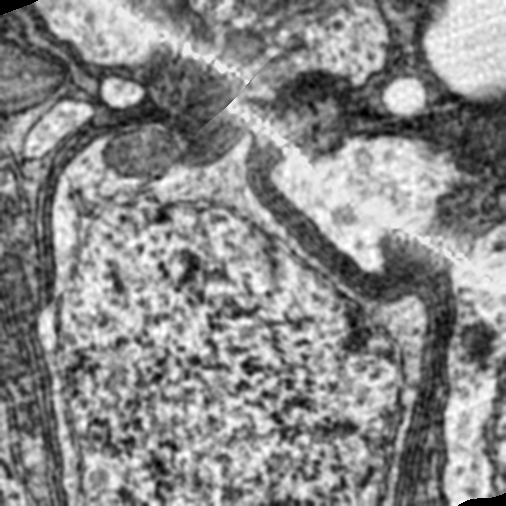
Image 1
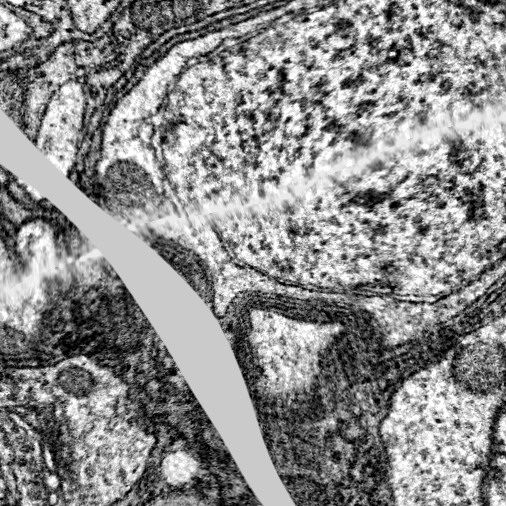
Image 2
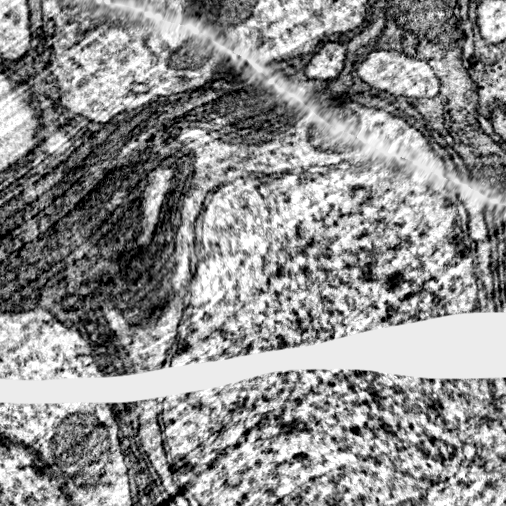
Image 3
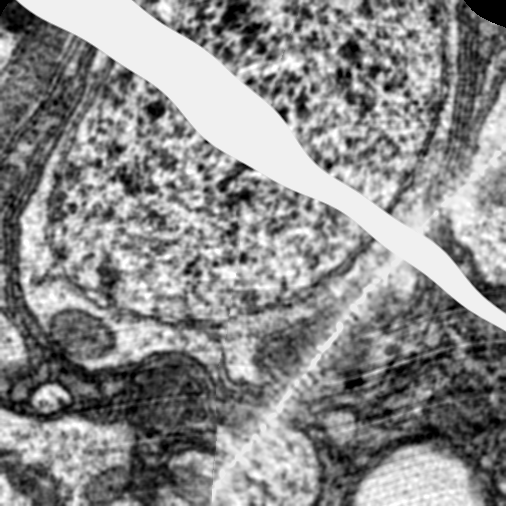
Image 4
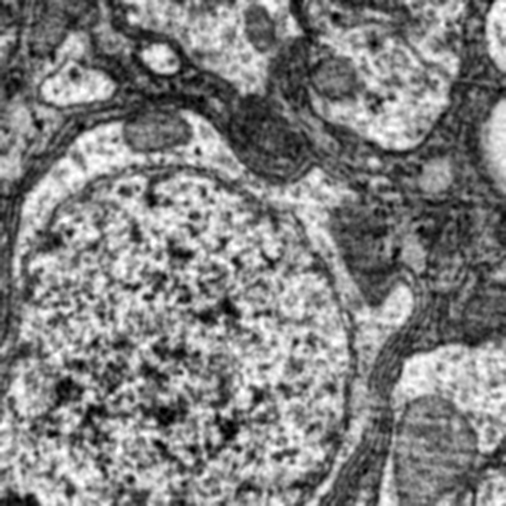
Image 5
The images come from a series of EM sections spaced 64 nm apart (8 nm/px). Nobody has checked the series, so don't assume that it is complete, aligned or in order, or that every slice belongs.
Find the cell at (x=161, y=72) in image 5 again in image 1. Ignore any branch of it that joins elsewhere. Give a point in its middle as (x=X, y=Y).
(x=115, y=92)

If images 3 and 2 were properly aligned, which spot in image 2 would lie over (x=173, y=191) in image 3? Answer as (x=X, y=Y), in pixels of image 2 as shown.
(x=272, y=307)

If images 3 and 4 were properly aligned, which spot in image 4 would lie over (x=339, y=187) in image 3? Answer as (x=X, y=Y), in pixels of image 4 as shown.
(x=123, y=288)

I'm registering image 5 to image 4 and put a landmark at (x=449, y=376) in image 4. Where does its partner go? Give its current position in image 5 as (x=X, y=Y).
(x=488, y=255)

